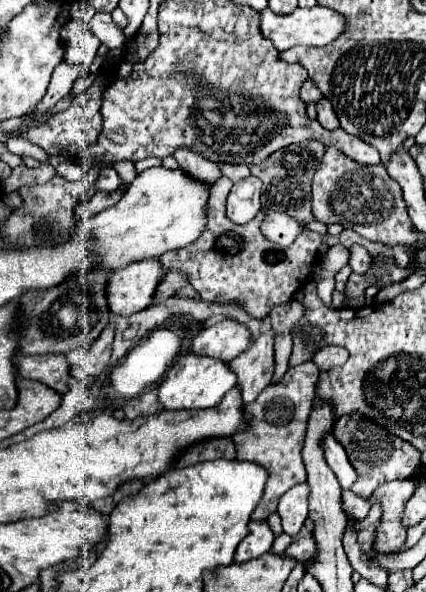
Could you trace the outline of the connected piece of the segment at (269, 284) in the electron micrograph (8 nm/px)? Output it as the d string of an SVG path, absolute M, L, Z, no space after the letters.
M220 177L214 183L208 201L208 223L204 233L194 243L178 251L168 251L166 255L160 255L162 267L166 271L182 271L204 301L240 301L244 309L254 317L266 317L272 311L272 307L292 301L294 293L306 283L304 279L308 277L312 261L318 257L318 249L322 243L328 245L342 243L348 249L354 243L358 243L367 249L373 259L392 257L399 267L406 267L409 264L410 256L405 246L392 248L375 243L360 237L356 231L350 229L342 231L336 237L324 237L314 231L304 231L296 237L292 245L280 247L268 241L260 231L260 225L266 217L264 211L260 211L246 225L236 225L230 223L230 219L226 219L226 197L230 193L230 187L232 181L228 177Z

